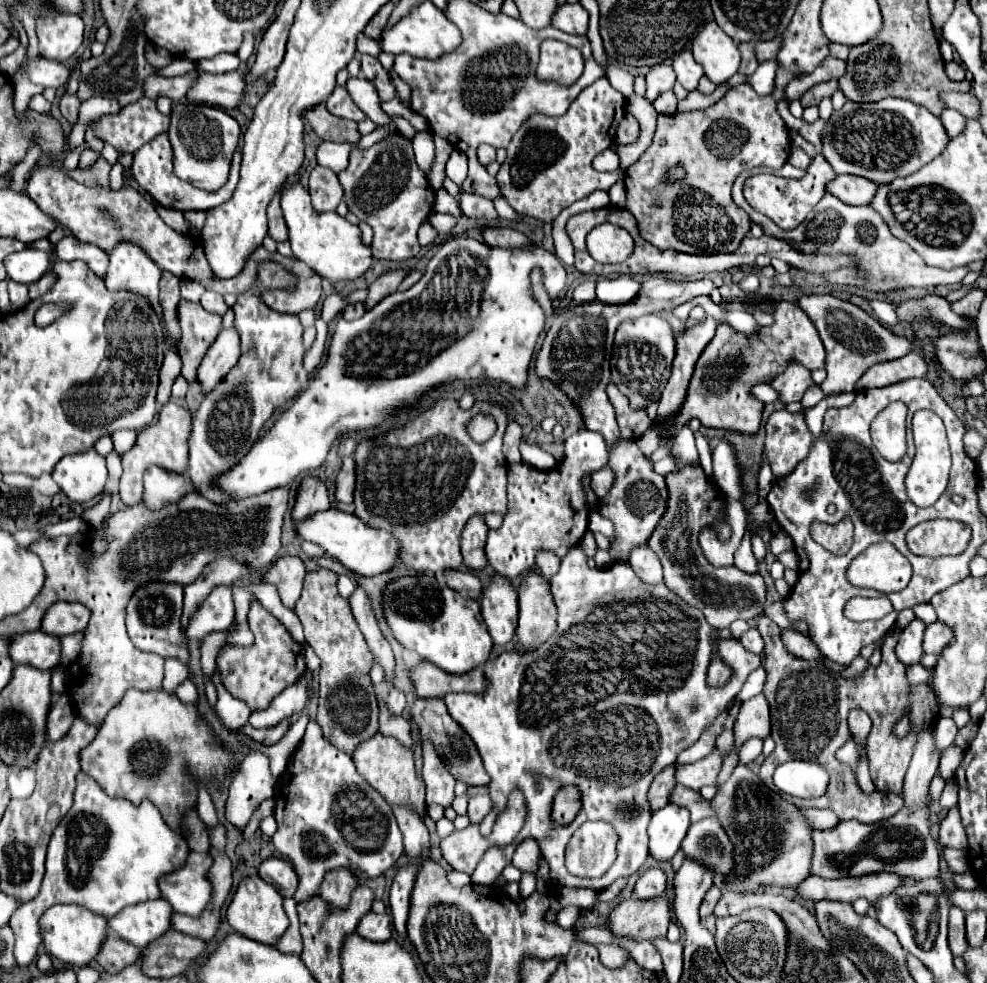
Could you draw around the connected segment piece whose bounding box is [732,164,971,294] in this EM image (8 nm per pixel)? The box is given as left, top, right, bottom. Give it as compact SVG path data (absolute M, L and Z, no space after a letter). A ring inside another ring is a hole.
M784 164L778 170L774 170L774 168L754 168L754 170L742 172L734 182L732 198L742 210L746 210L746 214L750 216L752 222L760 224L760 228L766 236L774 236L778 240L790 242L790 246L794 246L794 250L804 250L804 254L816 254L818 252L818 254L826 254L826 256L850 254L856 260L856 266L844 266L844 268L838 268L836 272L824 274L824 278L834 286L858 286L858 288L864 288L870 294L886 294L886 292L904 290L904 288L930 288L957 284L971 272L967 266L950 271L926 266L922 262L922 258L918 254L914 254L914 250L906 242L902 242L902 240L894 238L894 234L890 234L890 228L882 220L882 216L876 210L872 210L872 206L848 206L830 192L826 192L822 196L818 206L808 214L808 218L800 226L796 226L790 232L784 232L784 230L776 228L776 224L770 218L758 214L750 204L744 202L742 186L746 182L746 178L750 178L758 172L772 172L772 174L778 174L778 176L797 179L802 178L806 172L800 168L794 168L790 164Z

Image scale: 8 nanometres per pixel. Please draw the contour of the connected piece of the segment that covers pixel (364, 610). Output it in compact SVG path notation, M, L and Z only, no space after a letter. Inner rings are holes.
M360 584L356 586L356 590L350 596L350 606L352 606L352 614L358 622L370 650L374 652L378 664L386 670L386 680L392 682L392 678L394 678L394 652L392 652L388 640L384 638L384 634L378 626L378 620L376 620L376 614L372 610L370 598Z

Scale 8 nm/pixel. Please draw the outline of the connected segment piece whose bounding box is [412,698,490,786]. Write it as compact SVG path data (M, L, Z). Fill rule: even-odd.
M418 698L418 700L412 704L412 718L418 722L422 740L430 740L430 742L434 744L436 754L440 756L440 760L444 762L444 766L448 768L448 772L450 772L456 780L464 782L466 786L486 786L486 784L490 782L490 778L488 778L488 774L486 774L486 770L484 770L484 766L482 766L482 758L480 758L480 754L478 754L478 748L474 746L472 738L462 730L462 726L448 714L446 704L444 704L440 698L438 698L438 700L434 700L434 698L428 698L428 700ZM424 712L434 712L434 714L440 718L442 728L436 730L434 726L430 726L430 724L426 722L426 718L424 718Z

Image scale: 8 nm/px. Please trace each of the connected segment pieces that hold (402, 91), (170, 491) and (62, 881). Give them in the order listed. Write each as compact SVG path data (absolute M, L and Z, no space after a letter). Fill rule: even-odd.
M390 70L390 74L392 74L392 82L396 86L396 94L400 96L400 102L404 102L406 106L410 106L410 94L412 94L410 86L404 80L400 80L400 76L394 70Z
M150 466L144 474L142 504L148 510L162 510L162 506L178 504L184 496L196 494L196 486L190 484L186 474L174 474L160 466Z
M80 772L76 776L76 792L74 792L74 806L70 812L62 818L62 822L56 826L52 840L48 844L48 858L46 858L46 876L40 888L40 894L24 902L12 916L10 928L14 930L15 945L14 958L18 966L28 966L36 960L40 944L42 944L42 932L38 930L38 918L42 918L44 910L48 910L54 904L80 904L96 914L104 914L104 918L116 916L122 908L156 900L160 898L160 878L180 870L186 864L186 858L190 854L190 848L182 834L174 832L162 818L160 810L150 802L142 800L138 806L124 798L110 798L100 784L90 778L86 772Z

